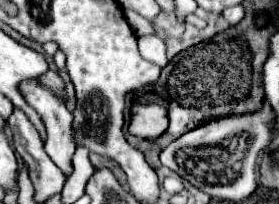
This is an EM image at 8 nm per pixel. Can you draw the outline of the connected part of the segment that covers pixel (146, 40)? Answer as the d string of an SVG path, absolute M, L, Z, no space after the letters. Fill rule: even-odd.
M153 34L139 38L139 50L141 50L141 56L147 60L157 62L159 66L167 64L167 48L161 38L157 38Z

